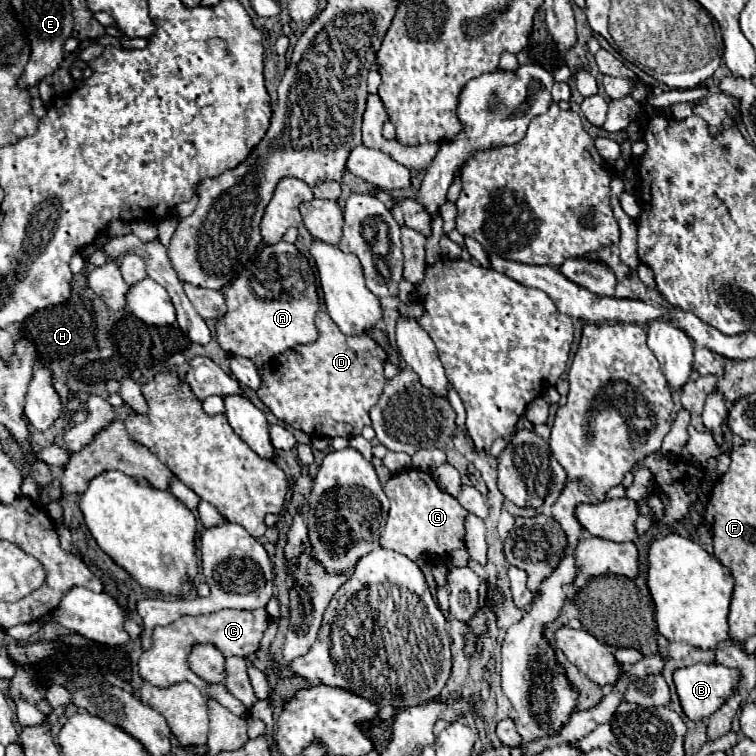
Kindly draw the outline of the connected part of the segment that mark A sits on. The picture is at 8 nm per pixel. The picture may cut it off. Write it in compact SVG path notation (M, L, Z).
M279 241L275 245L261 247L255 261L225 289L225 301L227 301L227 313L215 325L217 341L227 353L247 357L257 367L261 367L269 359L281 355L283 351L287 351L299 343L311 343L313 339L317 339L317 327L313 323L313 319L319 311L315 277L313 277L313 271L309 267L307 259L291 243Z

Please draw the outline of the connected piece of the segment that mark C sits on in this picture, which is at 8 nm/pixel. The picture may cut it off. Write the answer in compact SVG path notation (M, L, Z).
M223 609L217 613L209 613L209 615L197 615L197 617L181 617L175 623L167 625L167 627L155 627L153 629L153 645L151 649L141 653L139 659L139 675L157 685L157 687L169 687L173 683L181 683L181 681L189 681L193 685L197 685L201 692L211 698L216 699L221 705L228 708L231 713L239 715L239 717L249 717L247 707L237 701L231 695L225 686L219 684L205 683L203 679L199 679L187 663L187 657L191 653L191 649L195 645L211 643L216 645L219 651L223 651L223 655L241 655L247 657L251 653L255 653L259 649L259 641L265 633L265 629L269 627L267 623L269 615L265 609L255 609L255 611L235 611L235 609Z

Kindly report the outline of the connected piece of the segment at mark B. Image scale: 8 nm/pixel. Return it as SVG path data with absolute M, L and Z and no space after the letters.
M697 663L693 667L685 667L685 669L677 669L673 673L673 681L675 681L675 689L683 707L683 713L691 719L691 721L707 721L709 715L713 711L717 711L717 707L721 707L721 703L725 703L725 699L729 695L733 695L733 689L739 683L739 673L735 669L723 667L723 665L705 665L705 663Z

